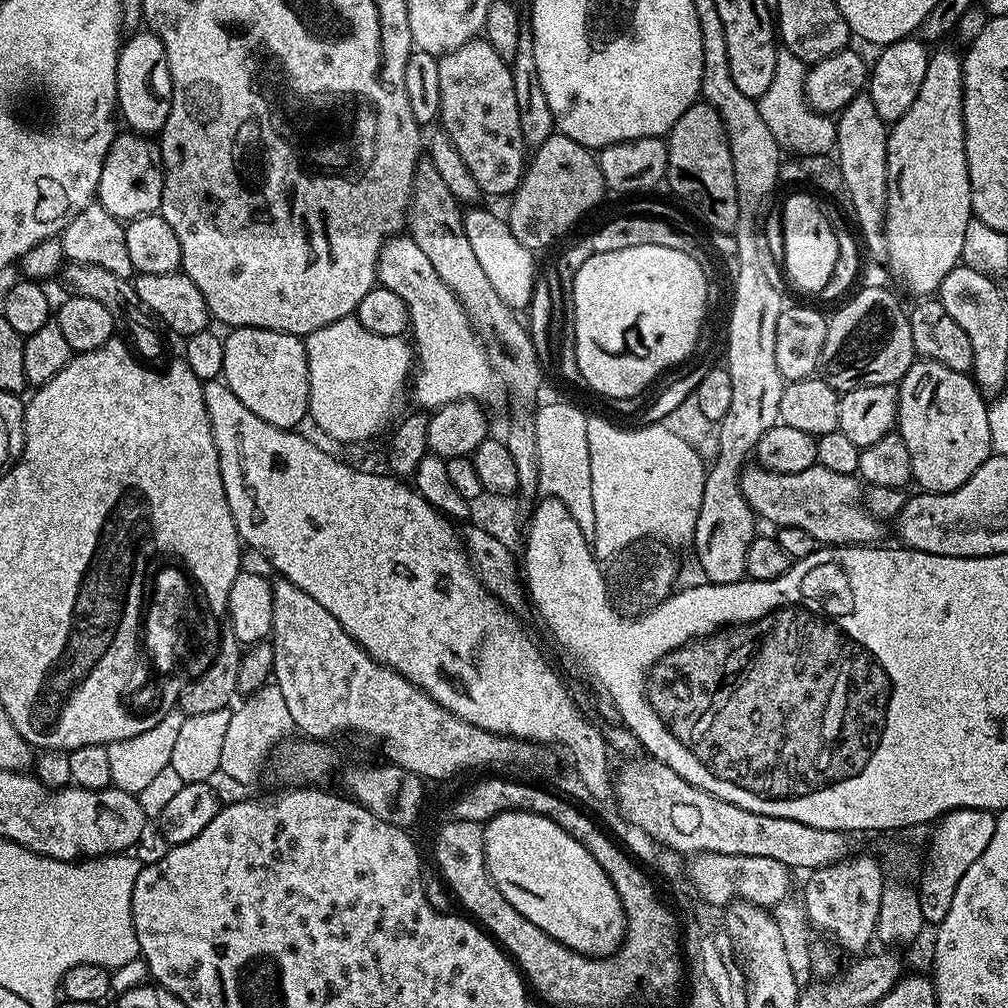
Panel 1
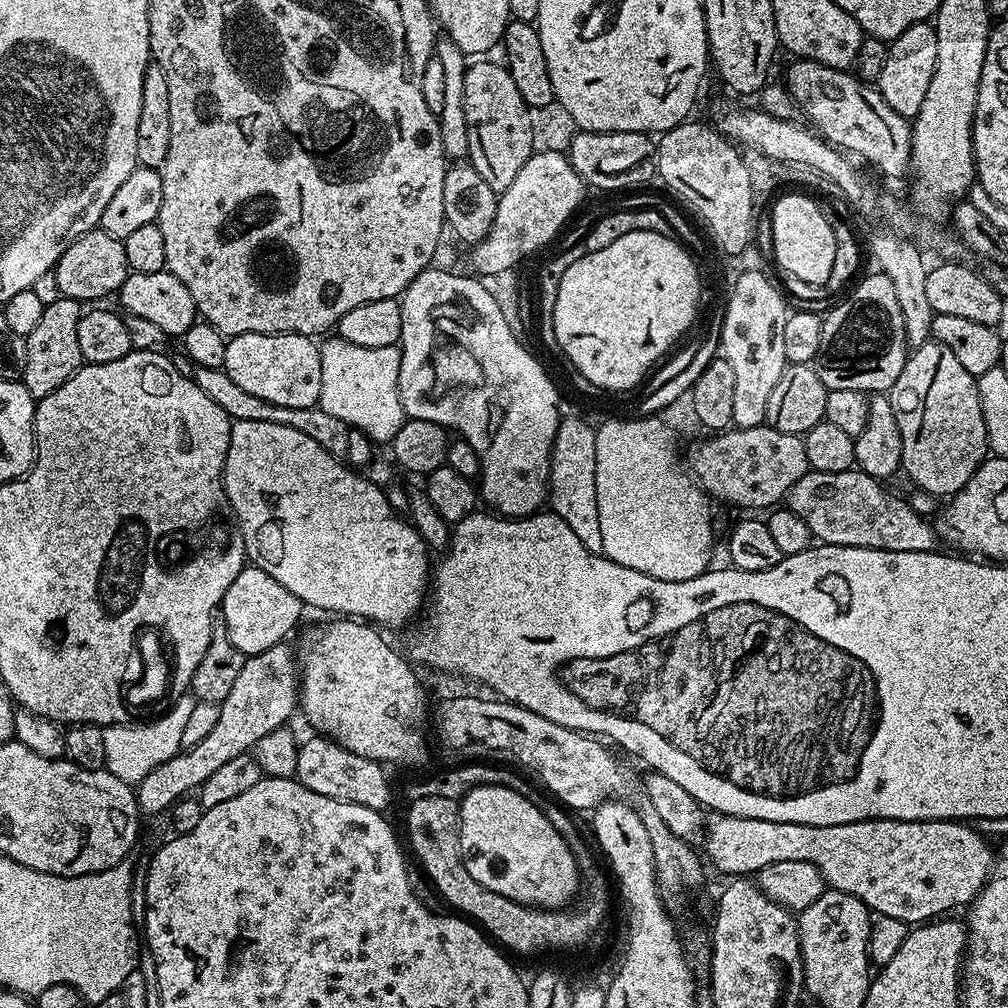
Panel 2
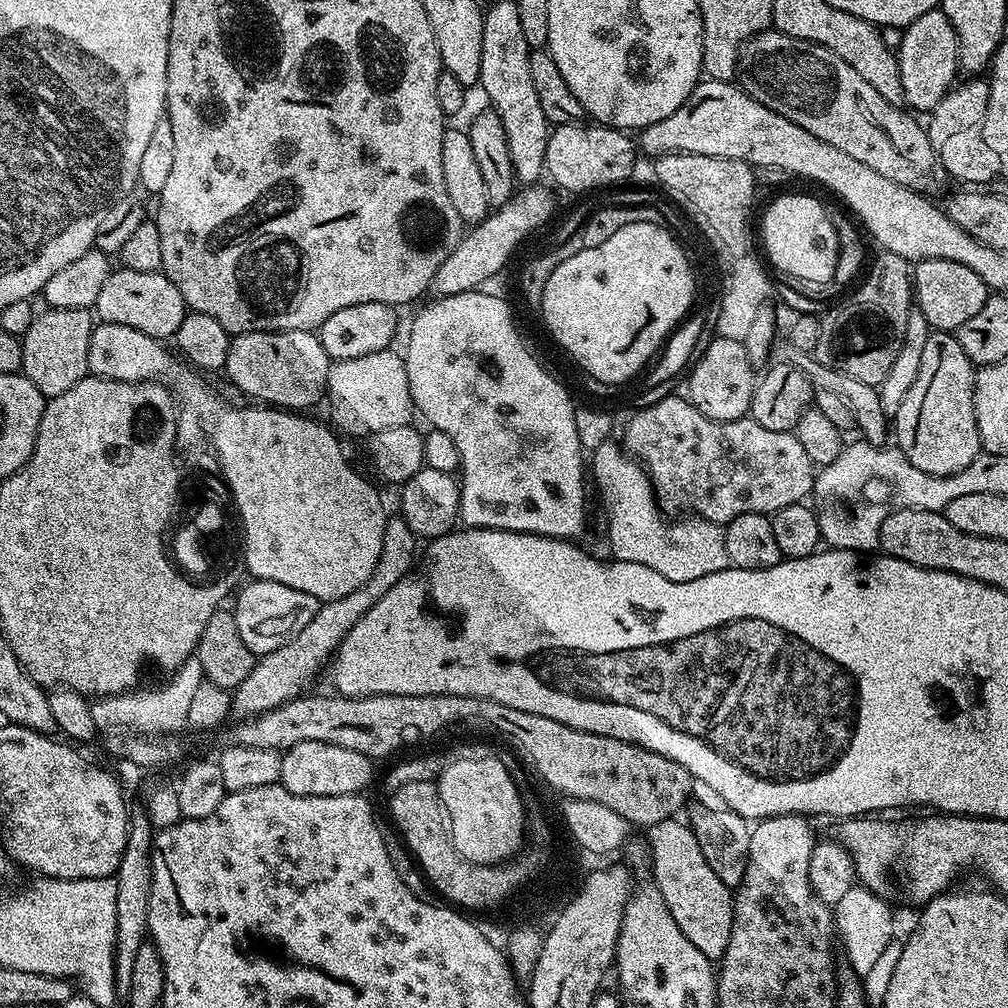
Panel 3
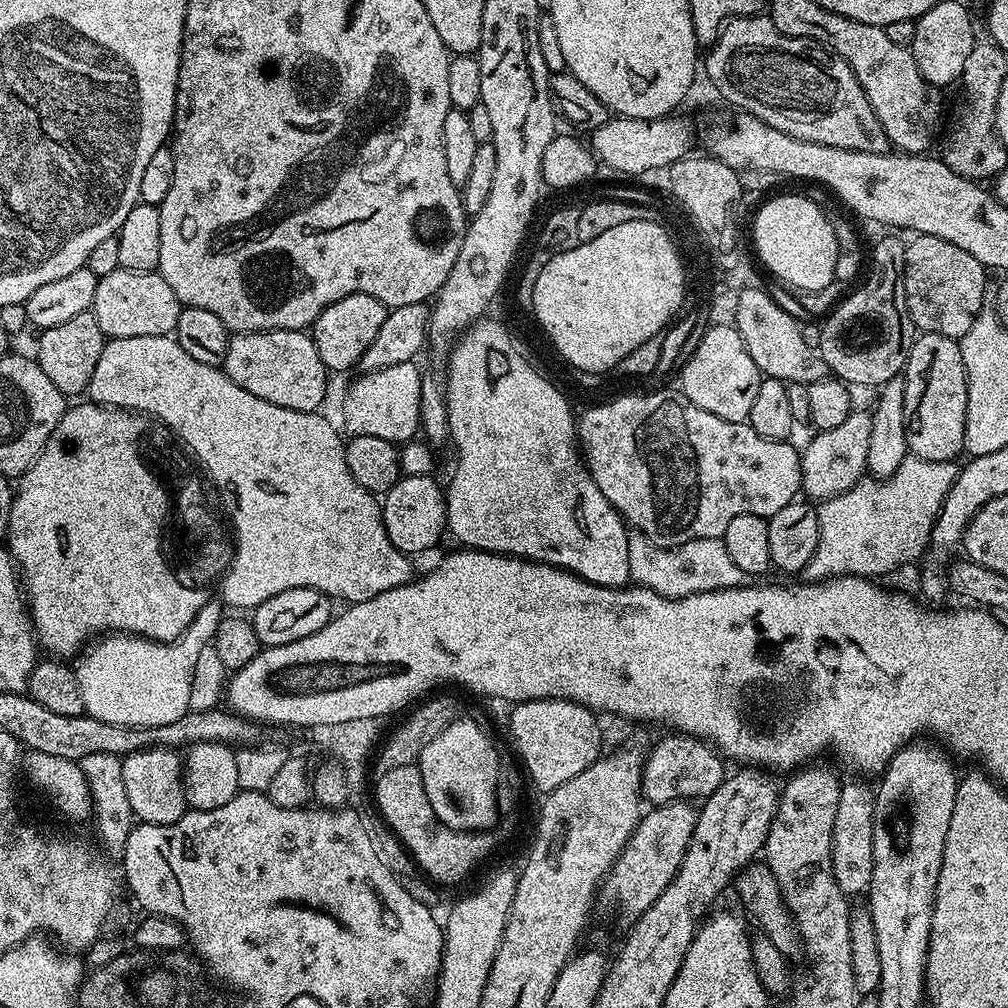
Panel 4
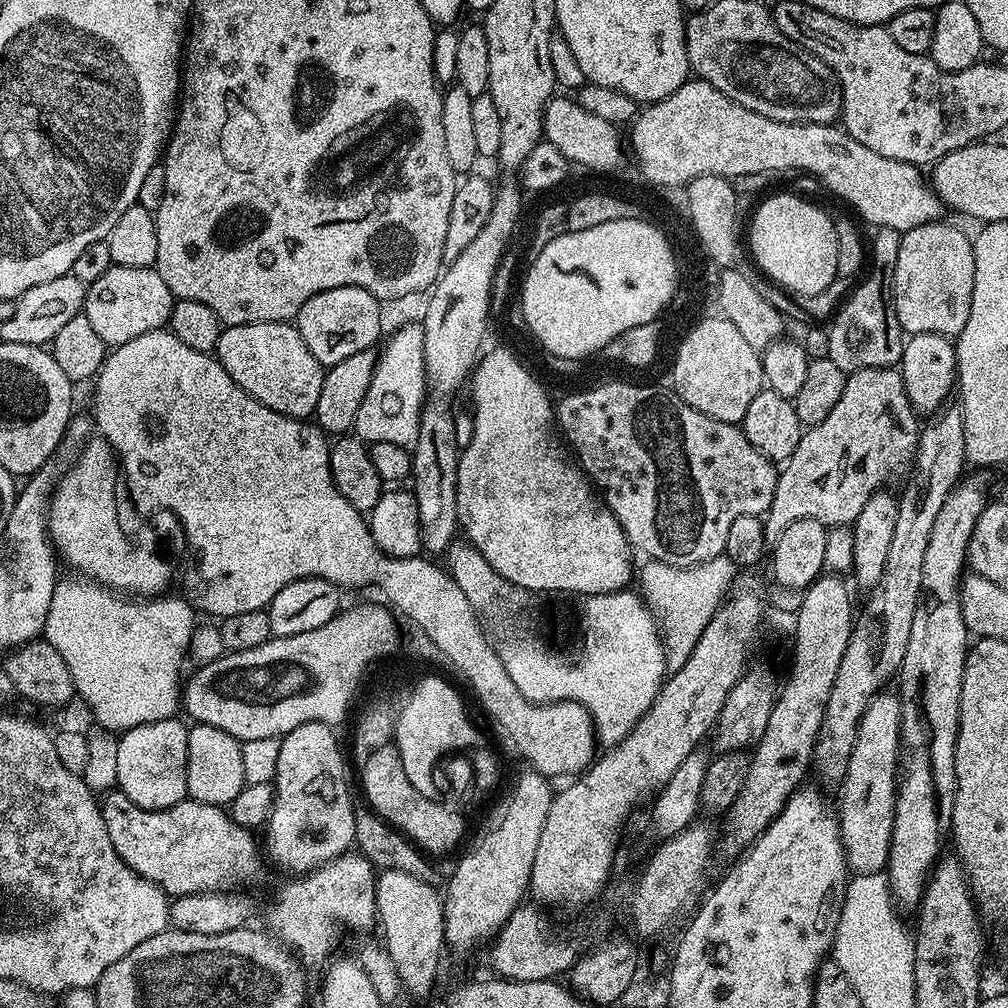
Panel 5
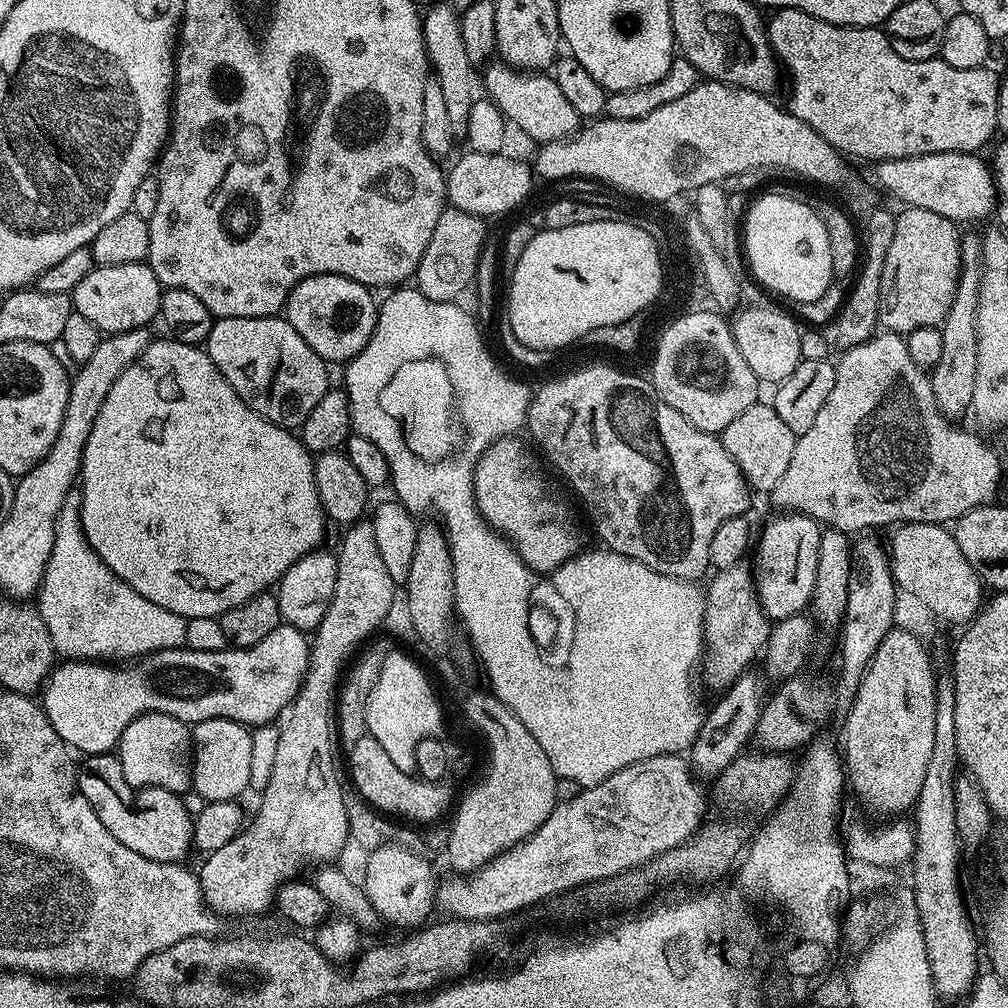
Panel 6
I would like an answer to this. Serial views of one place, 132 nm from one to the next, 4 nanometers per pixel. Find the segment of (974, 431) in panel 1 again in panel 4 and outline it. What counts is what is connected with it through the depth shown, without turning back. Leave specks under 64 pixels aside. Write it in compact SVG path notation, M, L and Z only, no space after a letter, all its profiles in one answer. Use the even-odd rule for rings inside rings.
M925 332L917 337L907 349L908 361L904 363L902 373L906 394L908 451L930 462L955 461L956 455L965 451L968 383L962 350L957 341L942 334Z

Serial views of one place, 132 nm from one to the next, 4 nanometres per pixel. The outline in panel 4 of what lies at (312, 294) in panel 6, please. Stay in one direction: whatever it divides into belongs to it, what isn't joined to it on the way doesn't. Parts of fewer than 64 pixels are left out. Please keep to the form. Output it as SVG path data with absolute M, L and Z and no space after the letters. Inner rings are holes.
M350 294L321 310L310 329L310 335L325 368L333 373L344 372L347 368L355 369L362 354L366 354L366 346L374 342L388 313L389 309L378 302L378 298L370 298L366 294Z

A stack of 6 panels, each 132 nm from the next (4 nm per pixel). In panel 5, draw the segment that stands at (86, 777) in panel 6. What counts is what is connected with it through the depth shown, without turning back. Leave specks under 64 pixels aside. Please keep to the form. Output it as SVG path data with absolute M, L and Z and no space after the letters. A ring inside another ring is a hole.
M118 790L104 797L106 834L110 834L114 850L133 872L154 882L169 897L232 890L235 884L244 884L260 872L262 848L252 837L253 829L234 822L223 807L187 799L162 810L146 810L134 806Z

